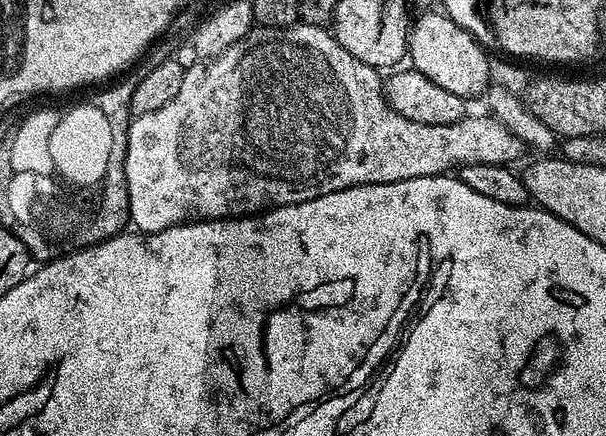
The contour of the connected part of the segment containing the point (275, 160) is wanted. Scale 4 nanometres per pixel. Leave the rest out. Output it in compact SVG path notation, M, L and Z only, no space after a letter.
M299 21L292 26L258 26L241 38L232 48L228 48L218 58L199 60L196 65L186 70L184 80L180 83L180 92L164 108L148 112L134 118L130 123L128 144L126 145L126 179L128 180L128 200L130 201L130 220L135 231L144 234L164 232L164 228L180 226L187 222L199 220L217 220L220 218L245 218L274 209L276 206L291 206L312 200L316 196L328 196L328 192L340 192L353 186L368 184L388 184L400 180L412 180L420 176L446 174L451 168L464 164L496 164L505 166L514 164L521 156L524 145L496 117L485 113L467 116L456 124L416 124L400 112L393 110L386 103L384 78L375 67L364 64L348 52L326 26L310 26Z

